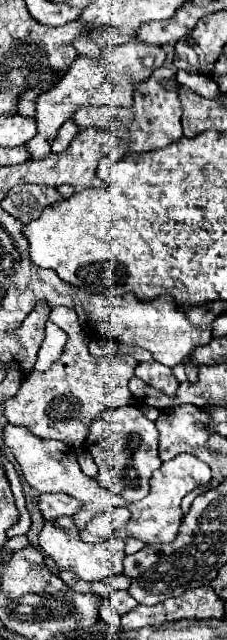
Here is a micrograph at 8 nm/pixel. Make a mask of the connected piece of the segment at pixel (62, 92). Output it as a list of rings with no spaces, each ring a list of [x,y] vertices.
[[[125,43],[125,45],[117,45],[111,49],[103,49],[103,57],[101,61],[95,61],[91,57],[77,57],[71,65],[61,81],[51,89],[45,91],[37,97],[37,111],[35,111],[35,119],[37,119],[37,135],[25,143],[31,159],[43,159],[51,155],[51,143],[57,137],[59,127],[63,125],[63,121],[67,121],[77,107],[81,105],[111,105],[111,107],[129,107],[133,103],[133,85],[141,83],[145,77],[151,75],[153,69],[147,69],[143,65],[145,57],[153,57],[153,69],[161,67],[163,59],[165,59],[165,51],[159,47],[147,47],[145,43]]]

